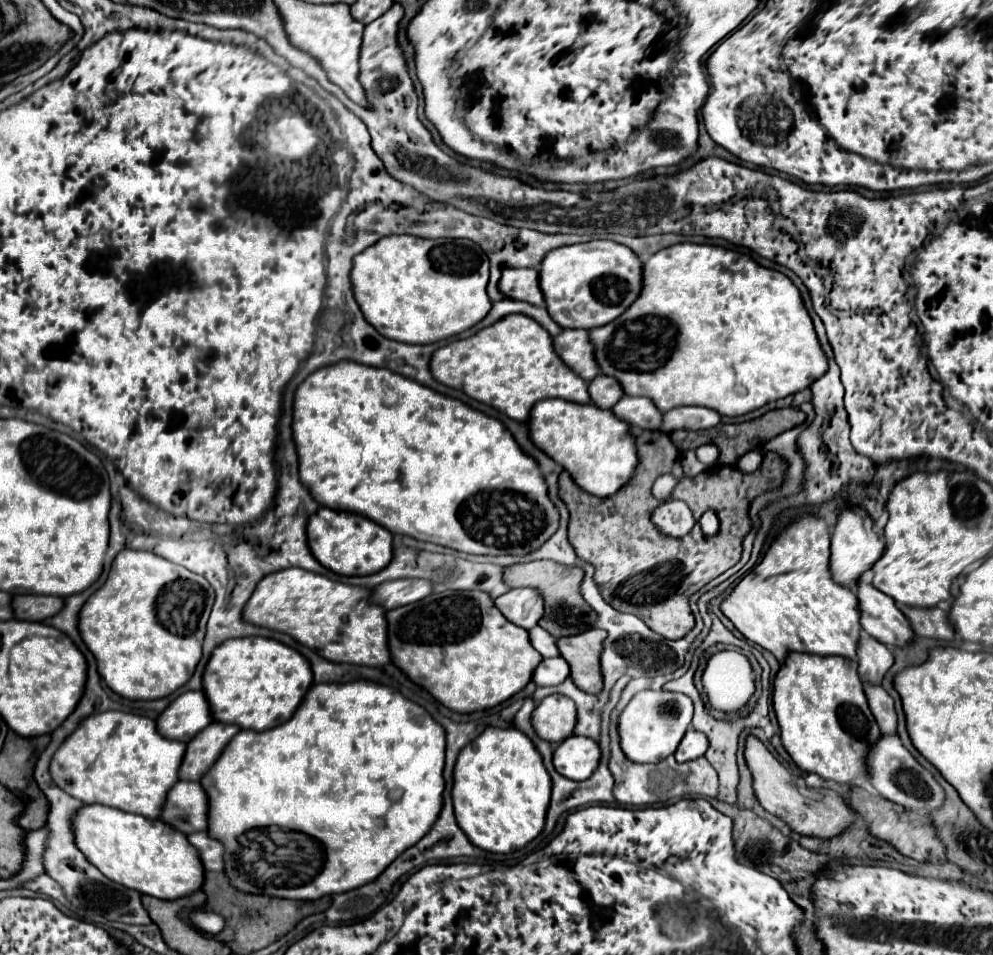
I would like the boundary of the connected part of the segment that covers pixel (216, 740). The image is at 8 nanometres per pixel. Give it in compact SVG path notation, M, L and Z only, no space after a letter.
M211 723L199 737L193 737L187 743L187 753L183 757L183 765L179 767L179 777L183 781L199 781L201 775L215 763L221 755L229 739L239 731L235 725Z

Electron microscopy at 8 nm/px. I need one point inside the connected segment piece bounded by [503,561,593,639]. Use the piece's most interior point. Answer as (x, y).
(566, 613)

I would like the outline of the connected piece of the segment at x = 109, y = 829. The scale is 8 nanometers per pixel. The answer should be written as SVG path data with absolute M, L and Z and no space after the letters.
M83 805L73 817L73 833L75 833L75 845L79 845L79 851L87 857L89 863L95 863L101 873L129 889L135 889L143 895L191 895L203 885L203 865L199 863L197 849L187 841L187 837L165 825L159 819L147 819L143 815L131 815L117 809L107 809L105 805Z

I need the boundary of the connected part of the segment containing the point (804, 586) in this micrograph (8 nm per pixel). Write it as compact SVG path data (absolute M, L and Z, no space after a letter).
M799 515L769 545L763 561L745 575L737 587L721 601L721 611L751 643L771 651L779 661L791 651L815 653L815 655L841 655L853 659L861 635L859 605L853 591L839 585L829 571L829 527L819 515Z

